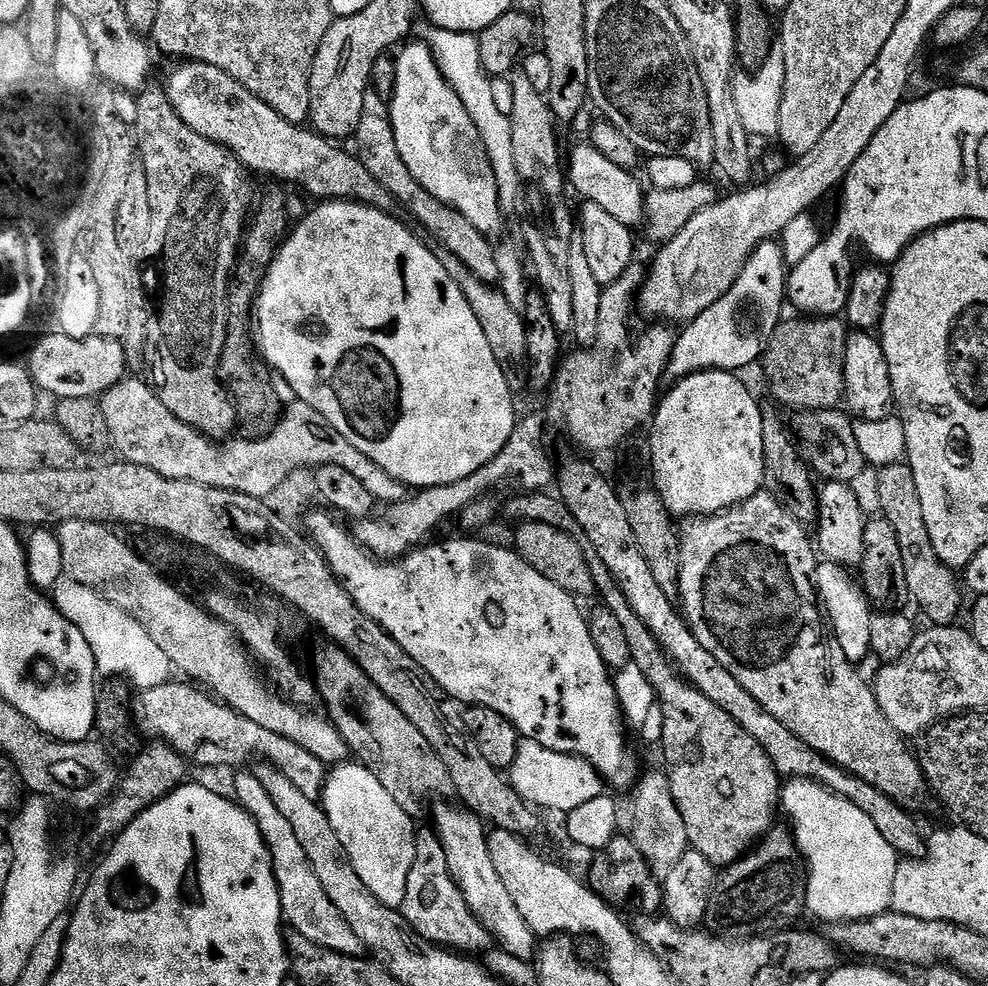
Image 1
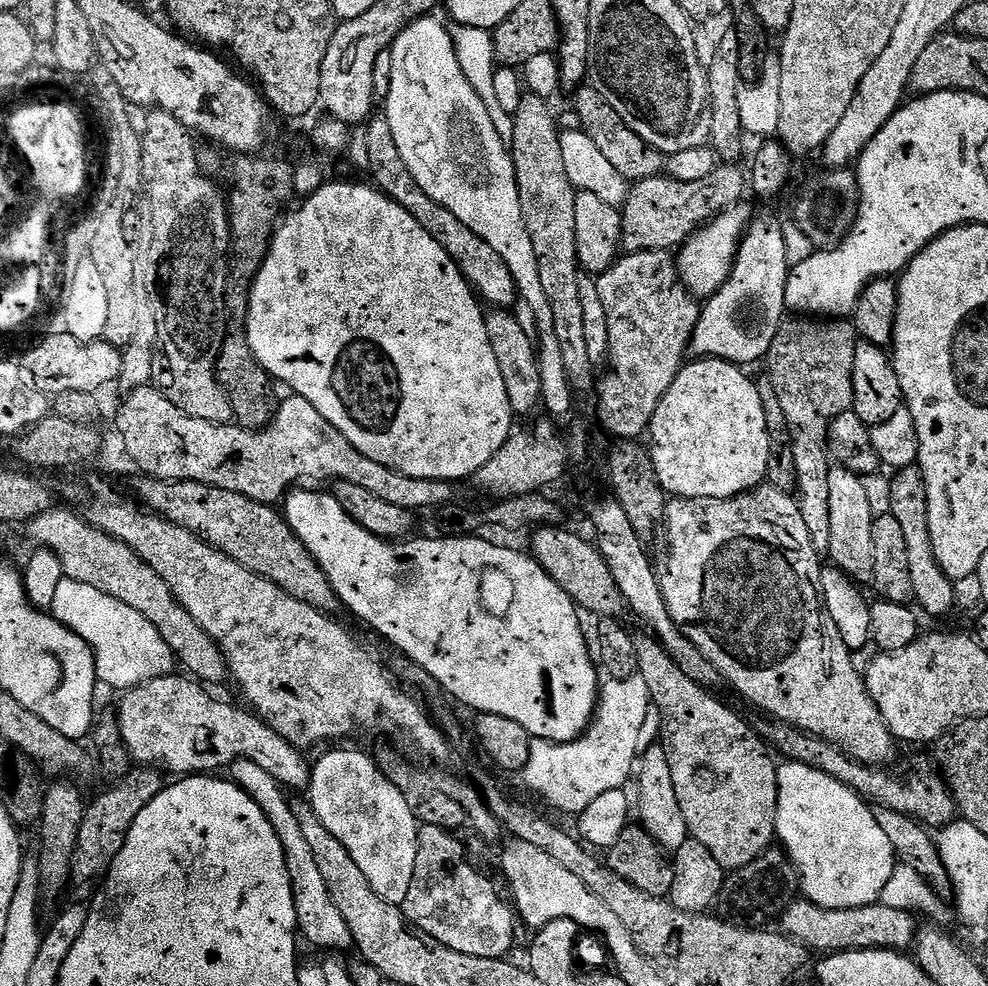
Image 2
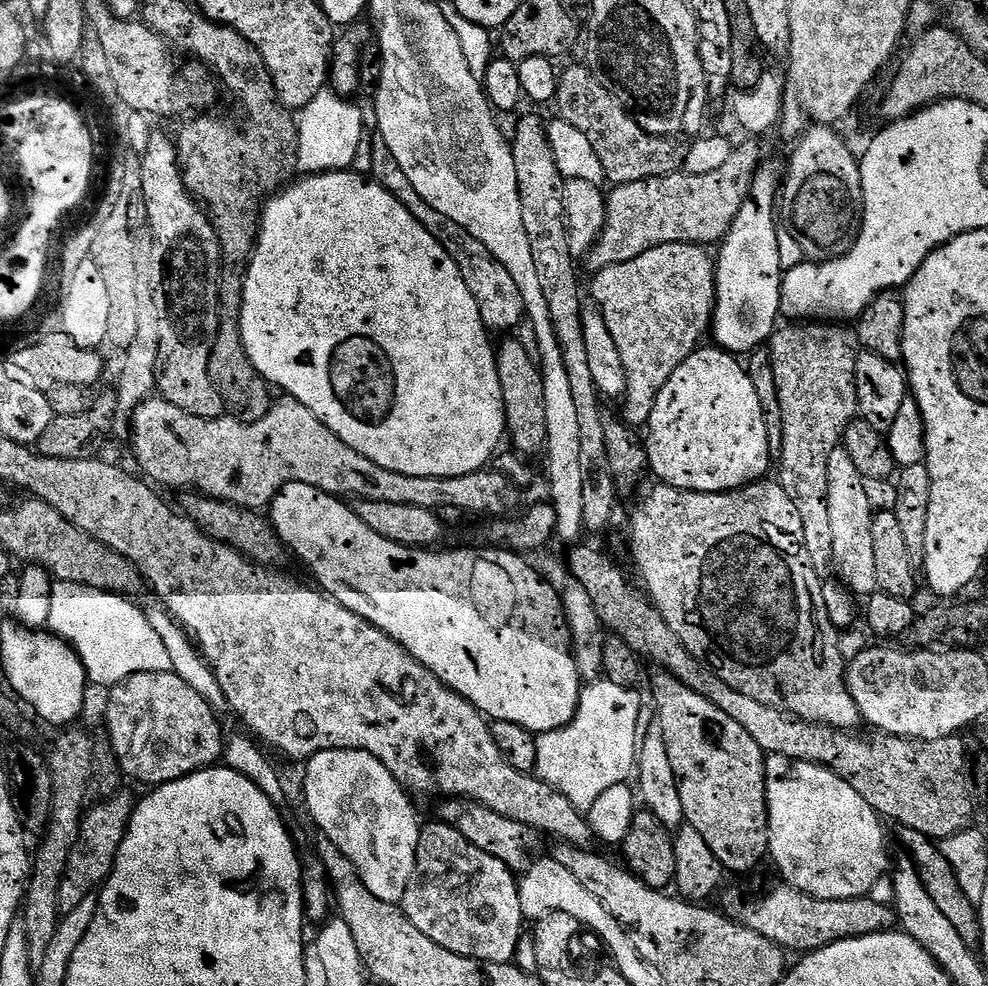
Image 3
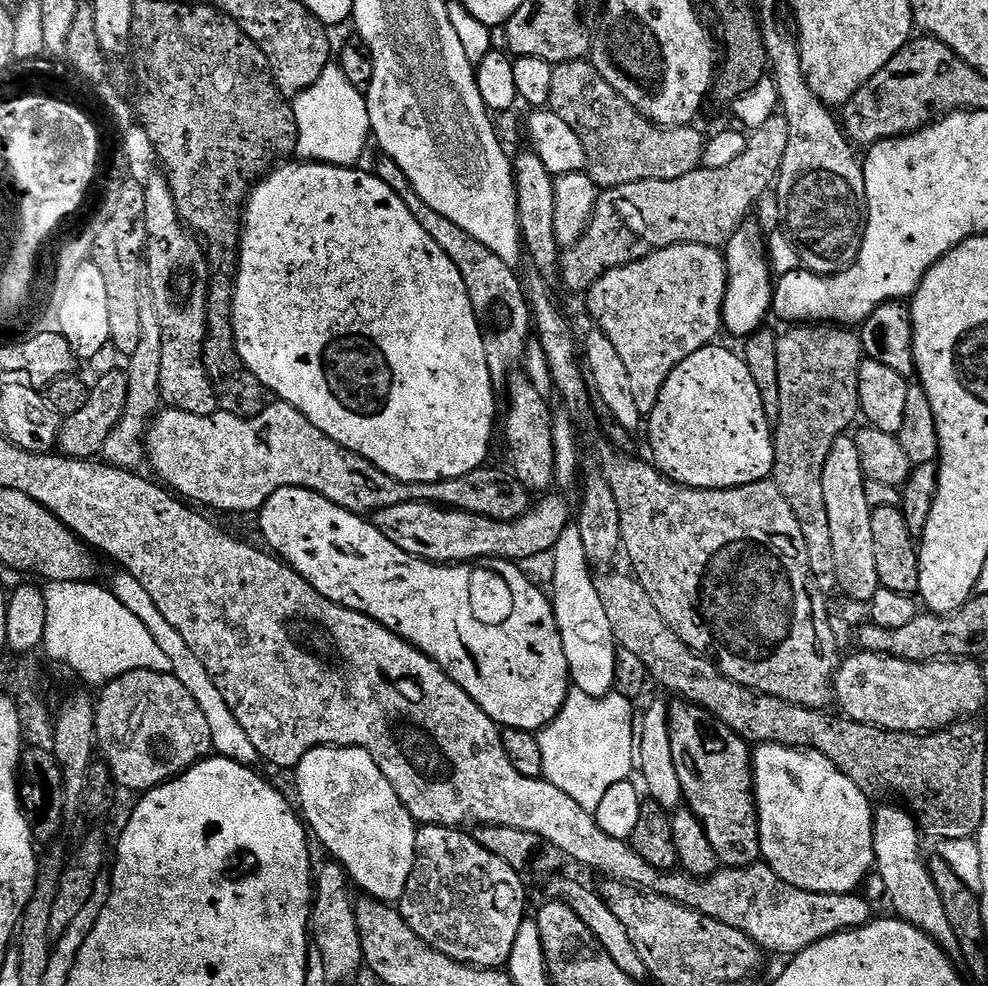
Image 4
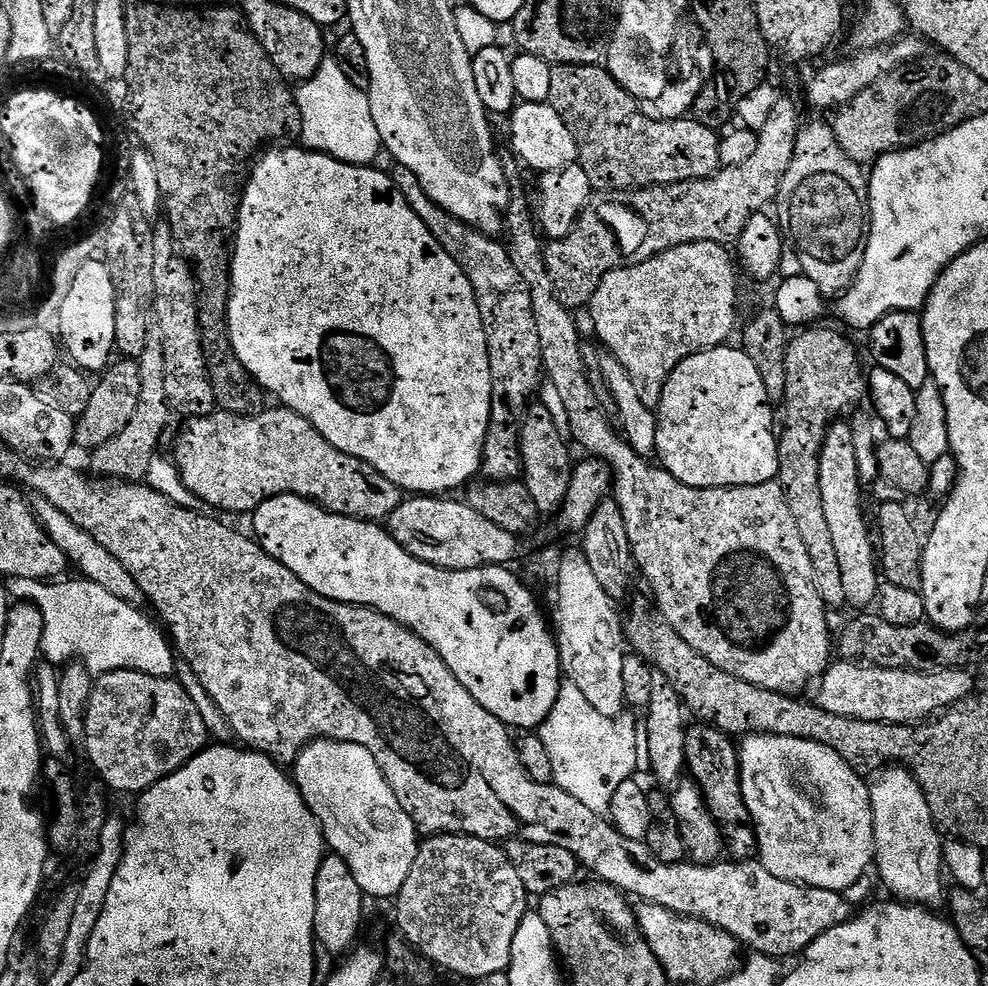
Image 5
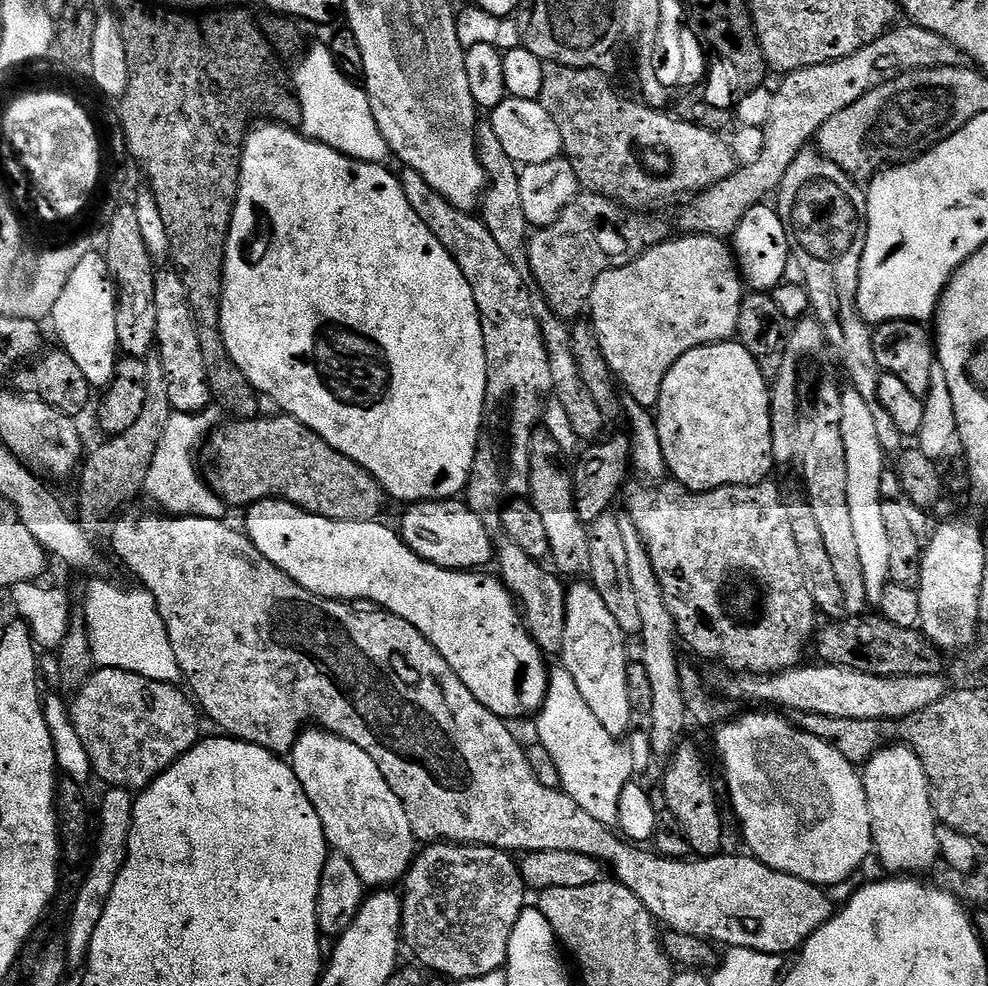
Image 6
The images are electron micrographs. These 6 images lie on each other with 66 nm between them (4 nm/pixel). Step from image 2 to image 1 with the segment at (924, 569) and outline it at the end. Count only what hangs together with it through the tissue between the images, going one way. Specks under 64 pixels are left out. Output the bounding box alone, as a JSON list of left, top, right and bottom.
[876,462,965,626]

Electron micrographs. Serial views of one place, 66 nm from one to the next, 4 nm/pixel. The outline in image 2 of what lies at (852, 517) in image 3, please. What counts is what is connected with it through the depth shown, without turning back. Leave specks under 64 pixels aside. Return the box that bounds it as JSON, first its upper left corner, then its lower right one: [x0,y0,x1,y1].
[827,466,874,586]

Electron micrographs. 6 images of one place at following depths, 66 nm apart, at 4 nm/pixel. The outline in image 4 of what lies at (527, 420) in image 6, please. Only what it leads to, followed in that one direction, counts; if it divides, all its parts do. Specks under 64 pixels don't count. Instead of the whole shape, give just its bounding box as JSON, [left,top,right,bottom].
[374,155,534,386]

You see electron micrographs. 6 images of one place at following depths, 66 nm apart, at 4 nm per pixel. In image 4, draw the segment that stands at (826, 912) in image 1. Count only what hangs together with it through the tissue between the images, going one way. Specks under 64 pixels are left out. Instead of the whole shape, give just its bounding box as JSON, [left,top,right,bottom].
[752,744,876,894]

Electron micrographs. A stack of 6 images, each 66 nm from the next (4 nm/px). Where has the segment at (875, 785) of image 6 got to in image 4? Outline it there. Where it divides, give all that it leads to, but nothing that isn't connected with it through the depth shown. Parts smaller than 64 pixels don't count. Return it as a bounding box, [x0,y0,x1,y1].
[872,804,959,953]

